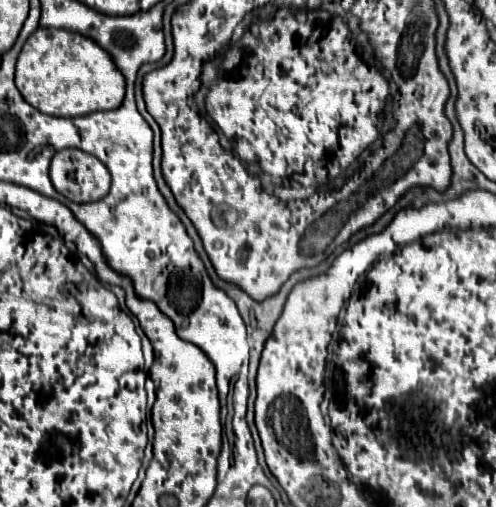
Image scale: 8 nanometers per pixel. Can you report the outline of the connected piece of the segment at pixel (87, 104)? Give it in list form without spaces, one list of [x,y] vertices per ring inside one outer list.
[[[38,28],[22,46],[16,64],[16,88],[24,100],[48,116],[86,116],[98,110],[114,110],[124,98],[124,80],[110,54],[96,42],[76,32]]]

